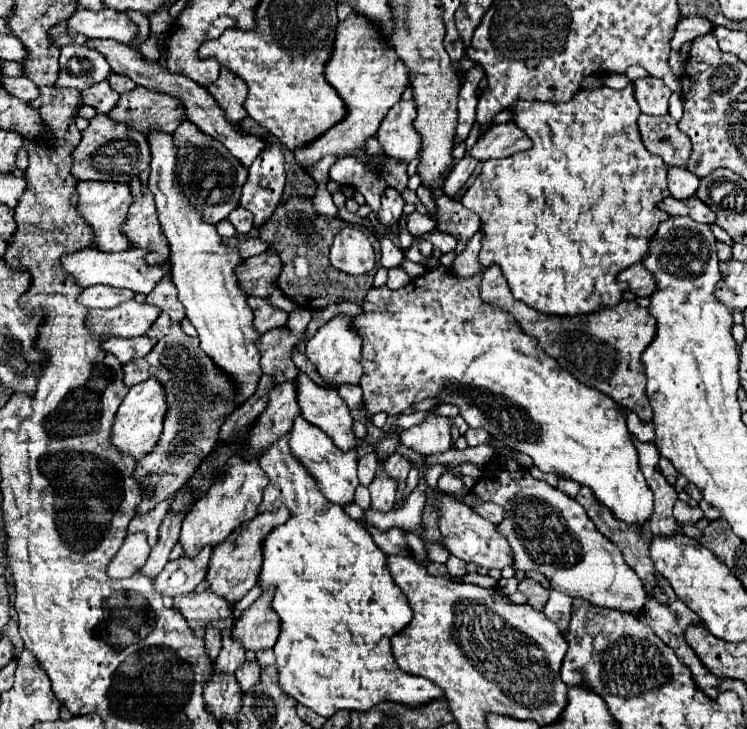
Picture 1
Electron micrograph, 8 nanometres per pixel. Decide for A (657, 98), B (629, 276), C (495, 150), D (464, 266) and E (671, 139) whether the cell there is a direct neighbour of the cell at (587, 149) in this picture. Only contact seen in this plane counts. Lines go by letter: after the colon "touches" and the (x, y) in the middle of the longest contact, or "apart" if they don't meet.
A: touches (634, 98)
B: touches (622, 270)
C: touches (519, 151)
D: touches (480, 249)
E: touches (645, 145)

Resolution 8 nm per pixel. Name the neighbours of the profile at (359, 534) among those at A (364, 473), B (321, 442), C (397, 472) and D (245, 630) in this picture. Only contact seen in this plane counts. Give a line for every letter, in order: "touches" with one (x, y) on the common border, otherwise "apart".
A: apart
B: touches (309, 474)
C: apart
D: touches (275, 614)

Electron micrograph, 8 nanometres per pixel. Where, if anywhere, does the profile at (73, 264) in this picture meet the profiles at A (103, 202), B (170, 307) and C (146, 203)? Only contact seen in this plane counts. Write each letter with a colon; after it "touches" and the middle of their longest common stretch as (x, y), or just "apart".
A: touches (110, 251)
B: touches (157, 282)
C: touches (146, 254)

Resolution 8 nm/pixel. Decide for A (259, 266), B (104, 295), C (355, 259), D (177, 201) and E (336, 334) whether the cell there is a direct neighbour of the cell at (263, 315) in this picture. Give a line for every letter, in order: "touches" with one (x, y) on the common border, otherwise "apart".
A: touches (256, 296)
B: apart
C: apart
D: touches (253, 316)
E: apart

